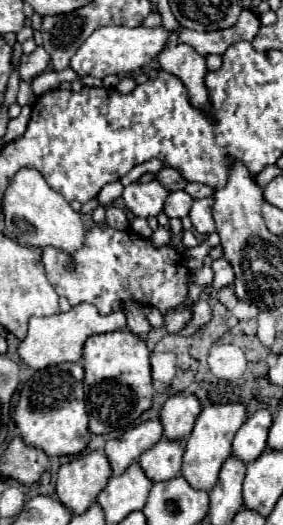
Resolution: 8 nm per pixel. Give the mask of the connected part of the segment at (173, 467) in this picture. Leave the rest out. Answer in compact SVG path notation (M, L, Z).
M161 438L139 458L139 466L151 482L167 482L179 476L183 444Z

